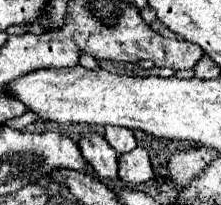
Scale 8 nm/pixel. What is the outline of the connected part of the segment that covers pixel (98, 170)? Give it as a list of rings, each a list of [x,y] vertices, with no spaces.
[[[96,132],[86,134],[80,140],[80,152],[82,152],[82,158],[86,160],[88,168],[100,180],[114,180],[116,178],[116,174],[118,174],[116,154],[114,154],[114,150],[110,150],[108,142],[100,134],[96,134]]]

